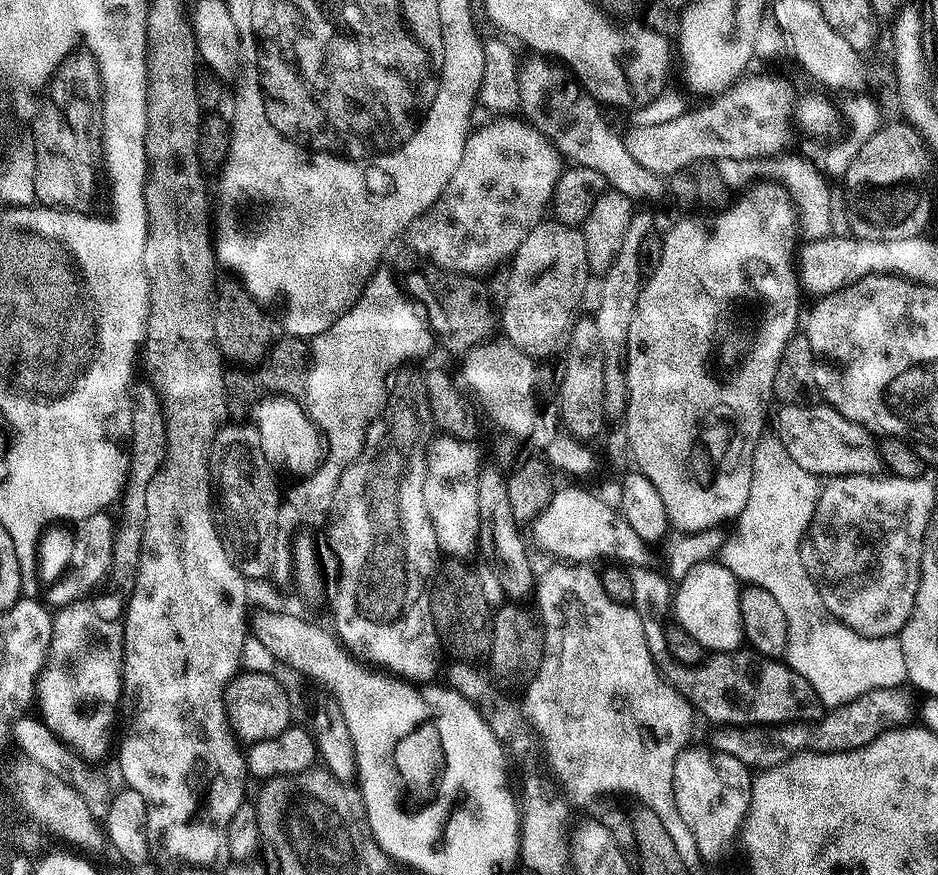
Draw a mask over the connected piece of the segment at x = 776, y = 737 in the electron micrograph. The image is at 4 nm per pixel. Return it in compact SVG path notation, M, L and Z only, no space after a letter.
M903 687L875 688L862 694L856 700L851 700L849 704L825 711L821 720L812 723L793 722L761 730L752 726L747 728L726 726L717 731L720 733L716 736L714 748L717 752L725 752L738 758L738 762L742 762L750 770L776 768L806 751L849 752L858 750L870 742L874 742L874 738L878 738L883 732L889 732L892 728L909 723L908 718L911 714L913 717L914 714L914 704L912 708L912 702L904 691Z

